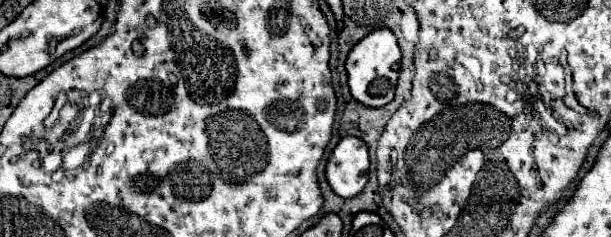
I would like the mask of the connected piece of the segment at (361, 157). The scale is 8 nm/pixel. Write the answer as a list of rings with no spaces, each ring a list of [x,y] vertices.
[[[344,137],[326,163],[326,181],[330,189],[342,197],[350,199],[358,195],[368,181],[368,149],[356,137]]]

